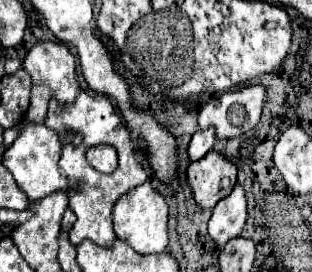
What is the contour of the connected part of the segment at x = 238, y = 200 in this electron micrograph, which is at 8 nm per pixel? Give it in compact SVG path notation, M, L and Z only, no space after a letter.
M239 184L233 188L233 192L227 198L217 202L209 220L209 236L219 248L223 248L229 240L241 234L247 220L245 210L247 210L245 192Z

